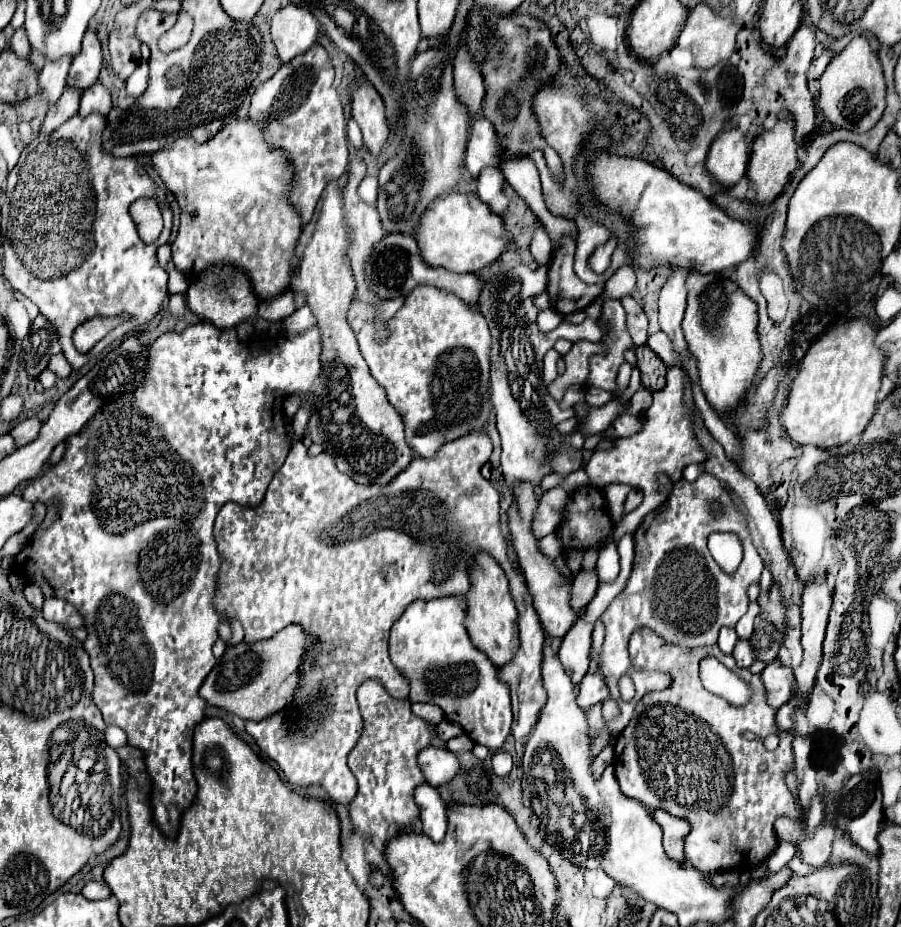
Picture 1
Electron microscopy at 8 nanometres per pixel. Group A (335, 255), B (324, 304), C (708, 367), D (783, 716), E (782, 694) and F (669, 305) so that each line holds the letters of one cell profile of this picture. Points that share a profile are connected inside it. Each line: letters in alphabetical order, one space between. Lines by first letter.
A B
C
D
E
F

